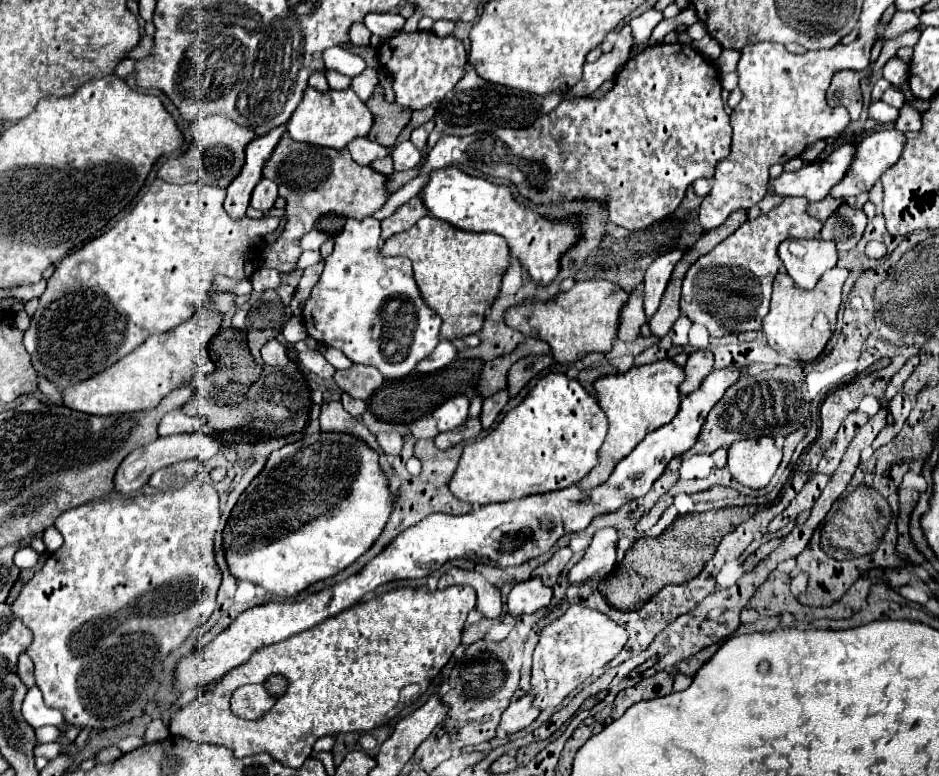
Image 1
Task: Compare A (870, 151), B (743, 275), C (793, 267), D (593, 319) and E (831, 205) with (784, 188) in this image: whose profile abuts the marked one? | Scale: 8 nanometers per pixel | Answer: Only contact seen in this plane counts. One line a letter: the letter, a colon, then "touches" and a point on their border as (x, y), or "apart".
A: touches (848, 168)
B: touches (799, 196)
C: apart
D: apart
E: touches (819, 200)

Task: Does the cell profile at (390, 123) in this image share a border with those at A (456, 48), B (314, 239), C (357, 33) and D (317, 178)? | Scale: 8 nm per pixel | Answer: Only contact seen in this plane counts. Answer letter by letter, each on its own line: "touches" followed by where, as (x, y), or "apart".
A: touches (403, 106)
B: apart
C: apart
D: apart

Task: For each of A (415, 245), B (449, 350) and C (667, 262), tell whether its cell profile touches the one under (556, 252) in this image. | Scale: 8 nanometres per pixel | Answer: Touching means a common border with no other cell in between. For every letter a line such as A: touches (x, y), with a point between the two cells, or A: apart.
A: touches (472, 231)
B: apart
C: apart

